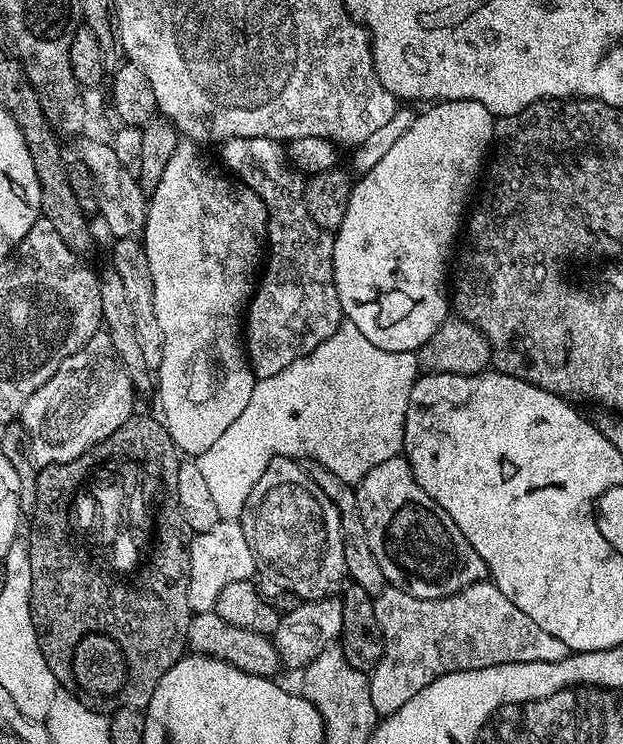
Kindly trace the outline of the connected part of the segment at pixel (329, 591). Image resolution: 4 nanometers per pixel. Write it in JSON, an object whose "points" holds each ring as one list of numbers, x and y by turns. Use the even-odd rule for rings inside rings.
{"points":[[286,456,272,459,262,478,254,482,239,522,246,530,259,575,269,576,275,587,298,594,301,601,322,600,341,591,346,558,340,515,334,502,322,494,297,461]]}

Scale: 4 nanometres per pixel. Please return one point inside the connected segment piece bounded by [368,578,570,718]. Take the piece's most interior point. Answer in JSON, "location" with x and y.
{"location":[424,640]}

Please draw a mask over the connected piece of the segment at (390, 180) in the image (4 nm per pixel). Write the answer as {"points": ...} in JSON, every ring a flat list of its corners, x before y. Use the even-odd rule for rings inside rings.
{"points":[[442,100,425,108,428,109,417,115,414,126,410,126,410,130,406,130,406,134,402,134,402,138,398,138,394,146,386,150,386,154,382,154,381,160,369,172,363,173,353,183,350,206,346,206,346,218,342,218,342,226,334,232,334,286,338,290,341,313,348,322,358,326,358,330,362,330,362,334,366,334,366,338,370,338,374,346,391,352,416,352,427,342,430,334,434,334,434,330,438,330,438,326,442,326,442,322,449,319,450,292,447,287,444,289,444,279,447,276,449,279,450,276,448,255,452,252,452,243,455,242,456,235,457,240,461,235,462,225,466,220,466,209,469,207,468,195,471,194,476,179,479,176,481,179,482,169,485,167,486,157,494,140,494,117,490,110,486,110,486,106,482,106,482,102]]}

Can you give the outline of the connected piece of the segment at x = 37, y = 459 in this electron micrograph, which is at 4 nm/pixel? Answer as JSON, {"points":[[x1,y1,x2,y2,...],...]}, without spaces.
{"points":[[97,332,89,338,86,346,82,346,82,350,70,354,70,358,66,358,66,362,58,366,56,373,42,387,34,390,34,394,30,394,26,406,20,411,18,420,28,432,33,464,40,468,65,464,86,454,86,450,90,450,98,442,110,438,110,434,114,434,114,430,118,430,118,426,122,426,122,422,126,422,134,414,132,396,134,397,134,389,114,350,114,342,110,342,107,332]]}

